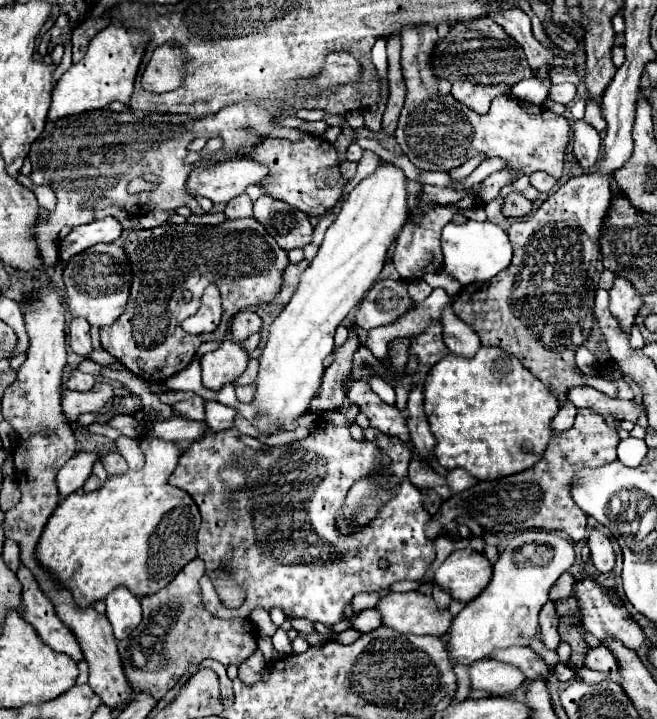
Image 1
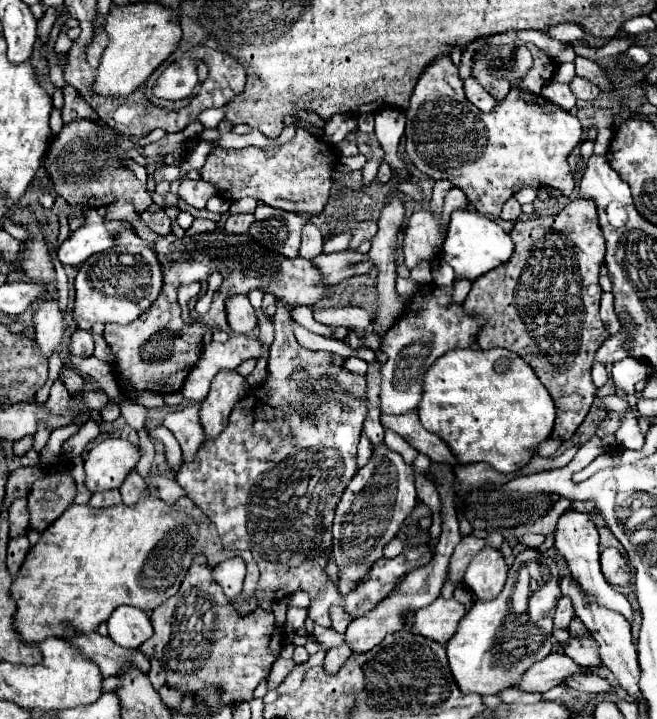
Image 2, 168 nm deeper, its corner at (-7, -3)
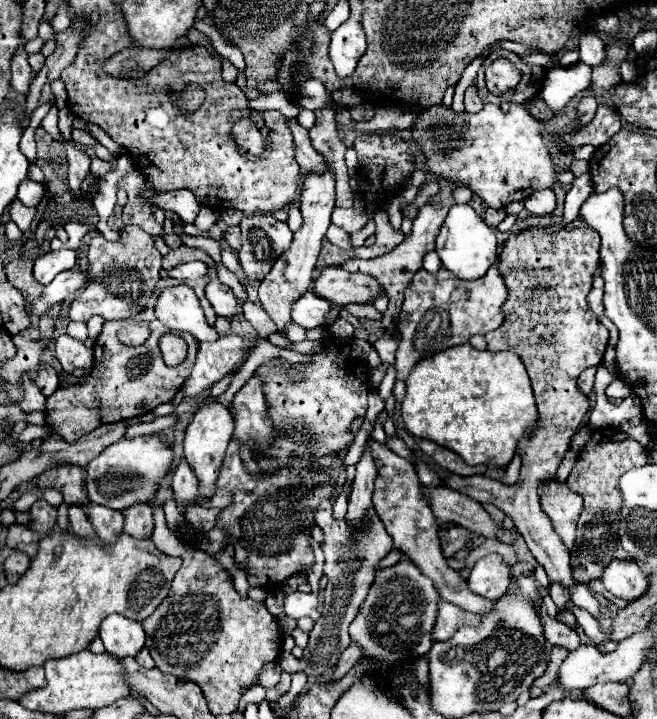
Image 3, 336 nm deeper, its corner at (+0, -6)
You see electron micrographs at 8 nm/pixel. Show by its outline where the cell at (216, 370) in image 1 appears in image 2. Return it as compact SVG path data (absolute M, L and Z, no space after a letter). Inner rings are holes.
M219 370L211 382L209 396L201 404L201 424L207 438L215 438L223 426L233 406L249 394L247 380L237 370Z

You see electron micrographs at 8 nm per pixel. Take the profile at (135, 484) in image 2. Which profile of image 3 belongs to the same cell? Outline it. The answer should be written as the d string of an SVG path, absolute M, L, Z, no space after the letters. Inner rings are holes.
M134 505L130 509L124 511L124 533L132 535L132 537L144 537L148 539L154 531L154 517L152 517L152 509L148 505Z

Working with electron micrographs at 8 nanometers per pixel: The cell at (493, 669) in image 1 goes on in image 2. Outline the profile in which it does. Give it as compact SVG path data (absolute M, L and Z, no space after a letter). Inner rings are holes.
M549 654L545 660L535 662L527 672L521 674L521 680L515 684L515 688L523 692L547 692L549 688L557 686L567 678L569 674L585 672L581 666L571 662L565 654Z

